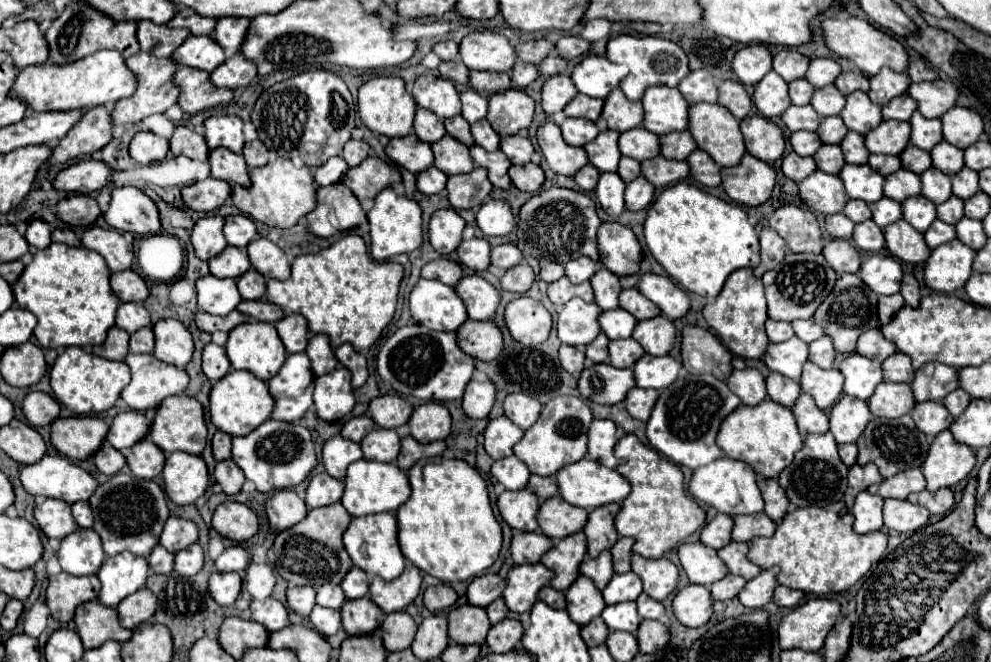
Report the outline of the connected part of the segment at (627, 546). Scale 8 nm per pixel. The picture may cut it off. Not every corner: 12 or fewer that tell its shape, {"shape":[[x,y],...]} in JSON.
{"shape":[[619,537],[611,547],[615,573],[627,573],[633,539]]}

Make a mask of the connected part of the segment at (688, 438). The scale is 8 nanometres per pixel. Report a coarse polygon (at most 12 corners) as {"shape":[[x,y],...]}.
{"shape":[[681,375],[647,421],[653,449],[697,469],[741,405],[713,375]]}

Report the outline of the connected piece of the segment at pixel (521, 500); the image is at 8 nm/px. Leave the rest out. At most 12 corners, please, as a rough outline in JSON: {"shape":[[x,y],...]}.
{"shape":[[503,491],[497,509],[517,531],[537,531],[537,495]]}

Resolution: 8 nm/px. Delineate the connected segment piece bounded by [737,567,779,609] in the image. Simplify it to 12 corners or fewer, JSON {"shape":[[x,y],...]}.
{"shape":[[777,567],[763,569],[737,599],[759,609],[771,601]]}

